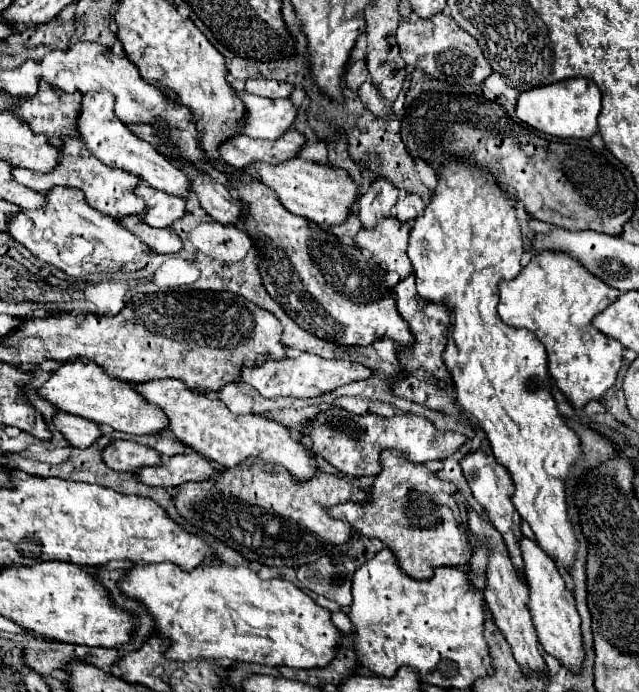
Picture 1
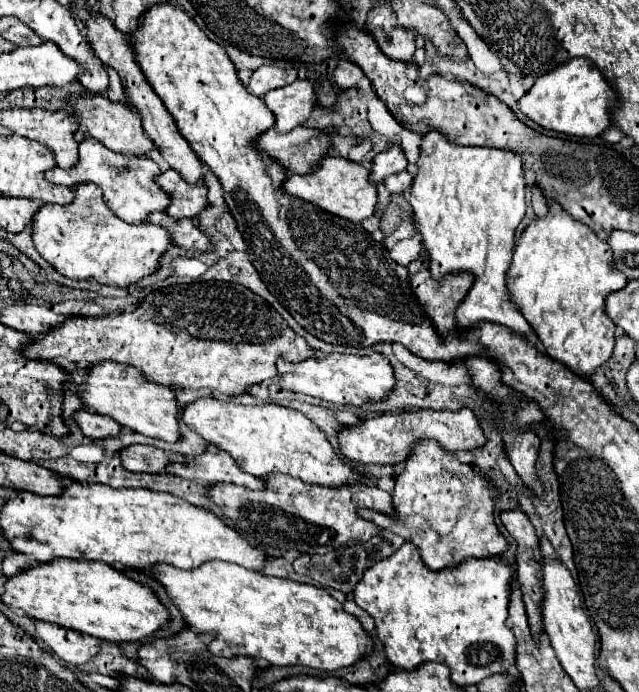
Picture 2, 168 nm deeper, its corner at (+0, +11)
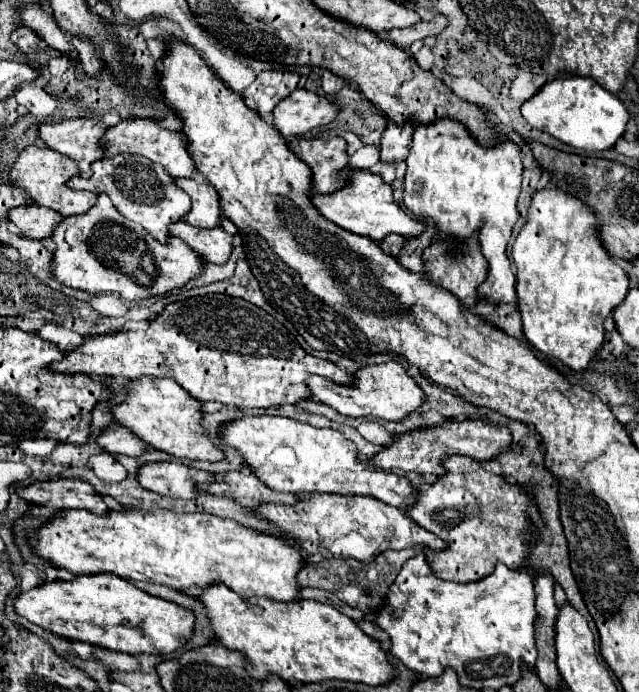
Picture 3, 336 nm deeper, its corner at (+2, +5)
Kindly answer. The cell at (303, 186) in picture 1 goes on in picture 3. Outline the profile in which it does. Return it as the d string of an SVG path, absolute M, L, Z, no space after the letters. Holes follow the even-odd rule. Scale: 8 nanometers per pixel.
M344 170L342 172L346 180L346 186L332 192L332 194L312 194L310 200L318 208L318 212L338 224L340 228L348 232L356 232L360 236L366 236L374 242L382 240L386 234L400 234L400 236L418 236L424 230L422 222L412 220L392 198L392 188L382 182L382 178L376 178L370 172L364 170Z

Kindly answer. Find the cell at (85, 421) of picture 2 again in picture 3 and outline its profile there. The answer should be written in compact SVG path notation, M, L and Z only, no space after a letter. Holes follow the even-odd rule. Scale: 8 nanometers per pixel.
M110 426L100 432L96 438L98 446L110 454L126 454L126 456L140 456L144 452L144 442L136 438L130 430L122 426Z

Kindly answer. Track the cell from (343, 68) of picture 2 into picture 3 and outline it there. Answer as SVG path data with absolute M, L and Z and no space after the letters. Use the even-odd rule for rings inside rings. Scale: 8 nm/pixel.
M328 70L322 74L322 88L326 94L338 94L342 90L342 86L344 86L344 80L340 76L336 76Z

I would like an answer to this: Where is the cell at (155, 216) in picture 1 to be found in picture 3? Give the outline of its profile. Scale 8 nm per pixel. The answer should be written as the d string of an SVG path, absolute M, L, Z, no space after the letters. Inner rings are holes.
M176 178L174 182L178 188L182 188L192 198L192 208L188 214L184 214L182 218L184 222L198 226L198 228L218 226L222 210L220 210L216 190L210 184L200 182L196 178Z

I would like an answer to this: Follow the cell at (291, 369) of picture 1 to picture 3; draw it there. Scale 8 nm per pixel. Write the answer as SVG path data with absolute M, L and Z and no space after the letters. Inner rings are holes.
M390 360L386 364L374 364L374 366L366 366L366 368L356 370L350 386L336 384L332 380L316 376L316 374L308 376L306 386L308 386L308 392L312 394L314 400L338 410L344 416L354 416L354 418L370 416L370 418L378 418L378 420L398 422L424 402L424 394L422 394L420 386L404 370L404 366L400 366L394 360Z

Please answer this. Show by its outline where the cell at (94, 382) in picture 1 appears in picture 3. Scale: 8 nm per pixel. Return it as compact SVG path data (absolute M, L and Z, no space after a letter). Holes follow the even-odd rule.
M142 376L130 380L130 384L126 384L124 390L126 390L126 400L110 406L110 414L120 426L132 430L148 446L168 452L176 458L188 458L188 460L216 462L224 458L220 448L210 442L210 438L204 434L204 428L200 426L200 418L202 418L200 402L192 398L172 378Z

